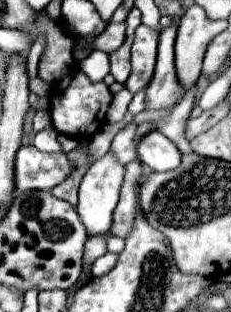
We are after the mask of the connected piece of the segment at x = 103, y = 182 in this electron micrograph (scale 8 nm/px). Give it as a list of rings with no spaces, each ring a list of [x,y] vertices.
[[[108,152],[106,156],[96,160],[88,168],[88,172],[86,172],[86,176],[80,184],[80,202],[76,206],[76,210],[80,214],[80,220],[84,222],[84,226],[88,230],[88,236],[100,236],[100,234],[106,234],[110,230],[112,212],[118,204],[122,180],[124,180],[124,164],[120,164],[112,152]]]

